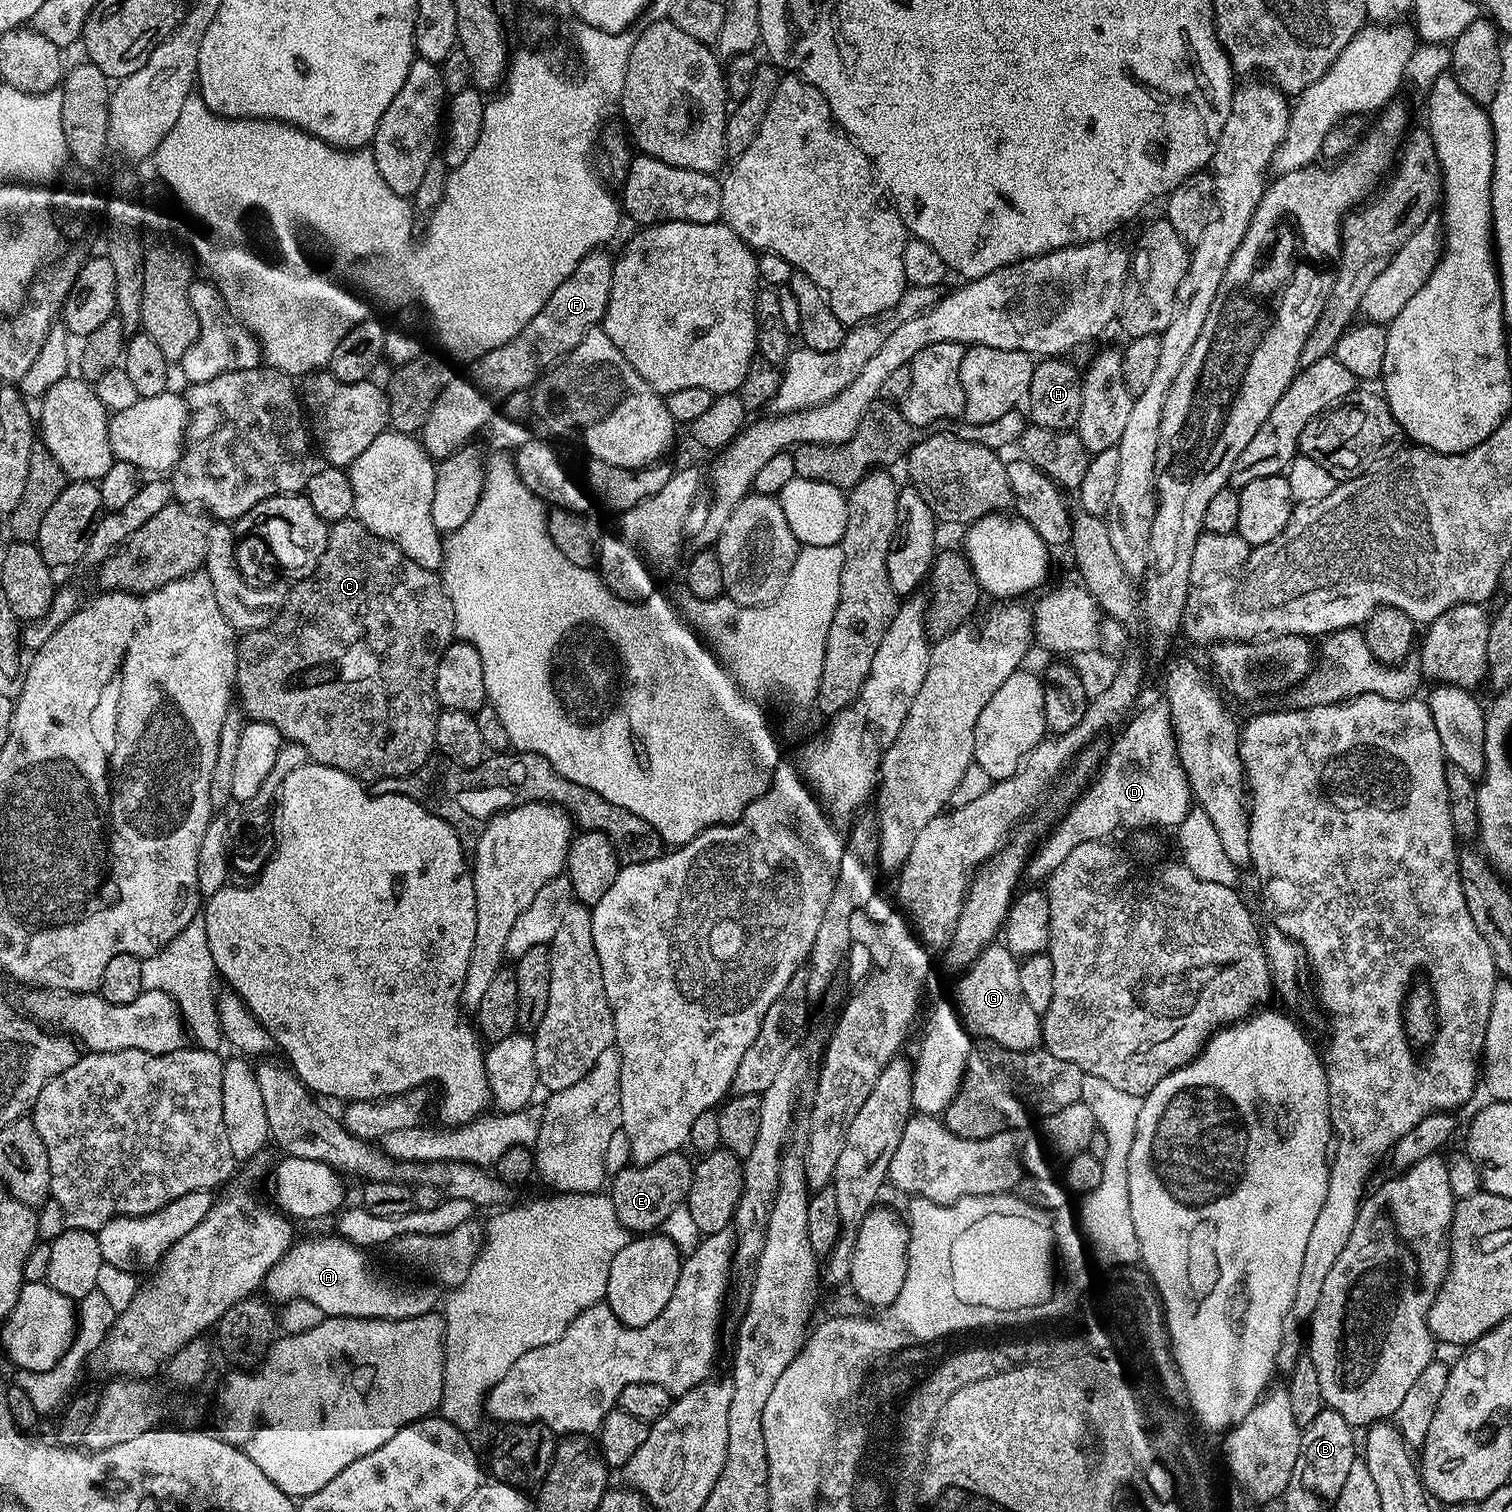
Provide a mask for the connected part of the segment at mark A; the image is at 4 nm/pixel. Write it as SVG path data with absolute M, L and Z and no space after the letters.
M339 1235L297 1239L288 1253L265 1277L262 1288L279 1302L305 1299L314 1302L325 1316L349 1316L367 1320L405 1320L436 1312L442 1296L431 1283L421 1288L407 1288L368 1265L369 1253Z

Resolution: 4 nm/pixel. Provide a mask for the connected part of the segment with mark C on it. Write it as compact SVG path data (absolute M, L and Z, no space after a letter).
M355 518L335 521L328 529L328 545L322 558L316 563L312 575L297 580L287 589L284 606L276 619L267 628L254 628L243 633L236 645L236 683L235 695L238 708L248 720L273 724L285 741L306 746L306 754L313 764L330 766L350 774L356 780L389 780L395 782L401 776L417 772L421 766L432 759L436 748L436 720L441 707L436 702L436 675L438 662L456 636L454 606L444 588L443 579L436 572L420 568L402 550L388 540L374 535L362 522Z

